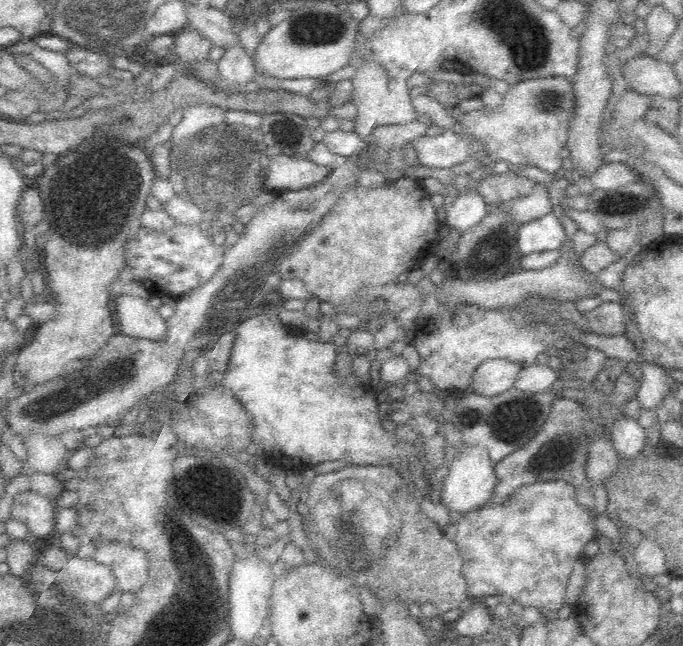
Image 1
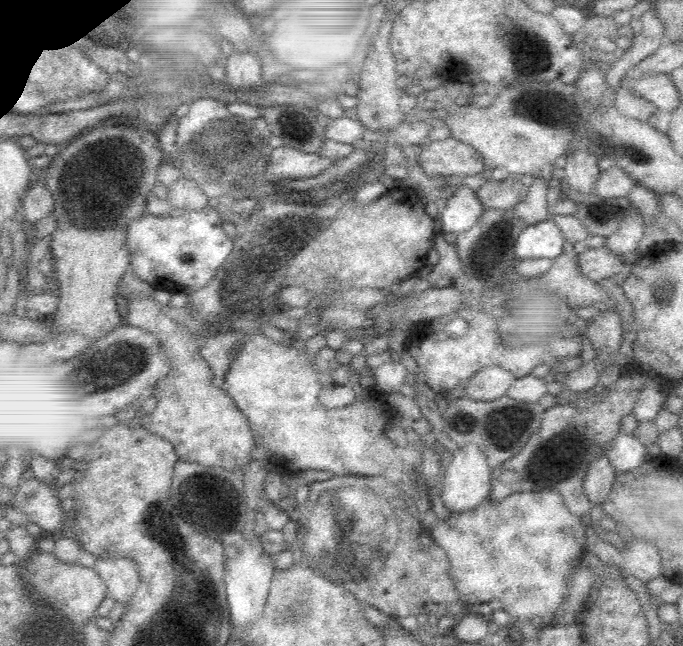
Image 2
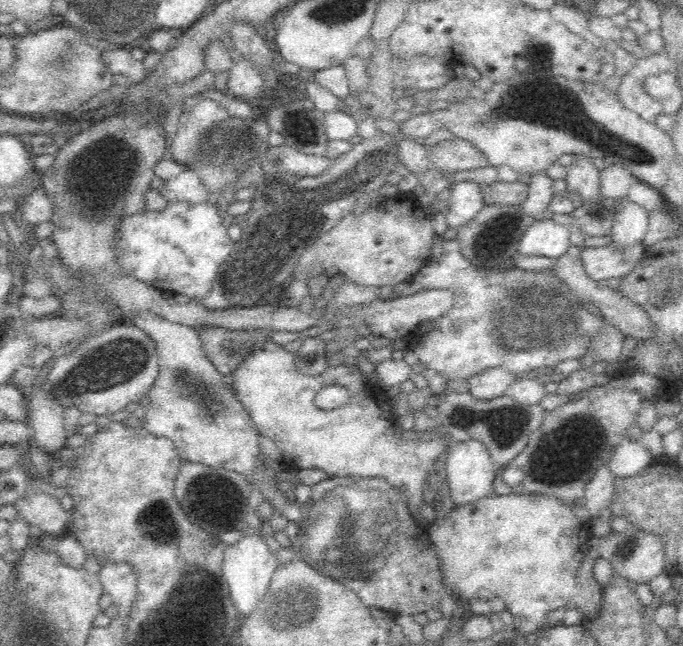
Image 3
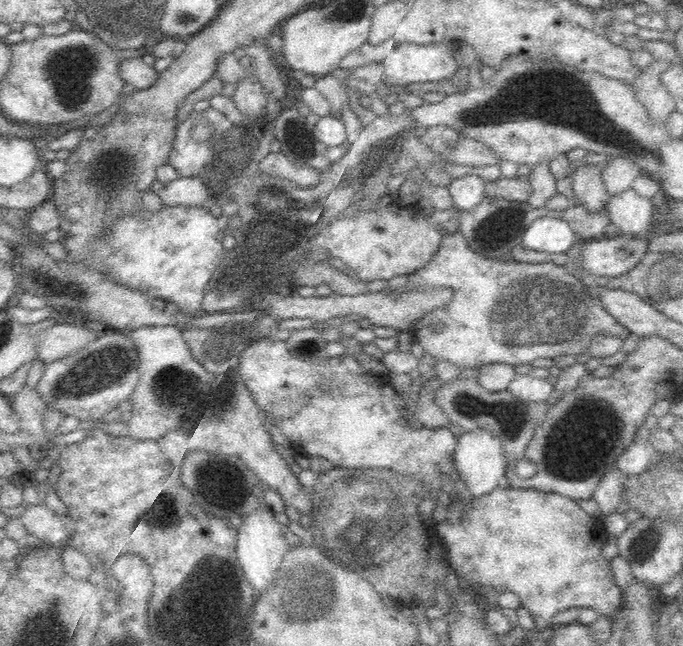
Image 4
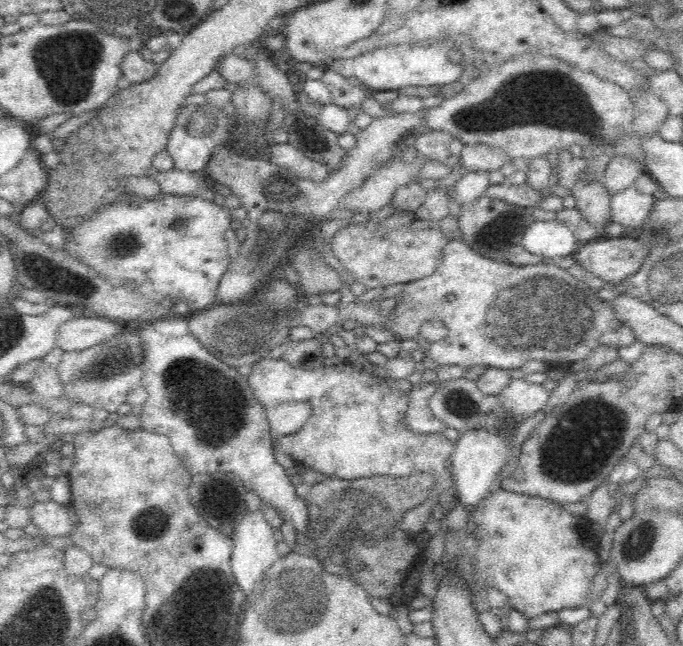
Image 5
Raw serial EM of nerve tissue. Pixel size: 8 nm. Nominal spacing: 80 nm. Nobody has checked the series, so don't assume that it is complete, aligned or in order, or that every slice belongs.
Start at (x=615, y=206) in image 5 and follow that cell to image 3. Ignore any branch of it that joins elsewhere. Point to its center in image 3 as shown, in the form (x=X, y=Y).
(x=630, y=226)

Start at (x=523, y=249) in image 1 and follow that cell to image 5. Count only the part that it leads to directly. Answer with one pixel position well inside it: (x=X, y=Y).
(x=547, y=238)

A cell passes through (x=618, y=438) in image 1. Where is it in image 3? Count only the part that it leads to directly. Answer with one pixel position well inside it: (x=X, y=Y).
(x=631, y=458)

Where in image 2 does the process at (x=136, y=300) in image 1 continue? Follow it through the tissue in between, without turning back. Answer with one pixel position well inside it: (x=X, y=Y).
(x=200, y=419)

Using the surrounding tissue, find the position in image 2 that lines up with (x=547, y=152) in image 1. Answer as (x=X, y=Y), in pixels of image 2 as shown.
(x=541, y=160)

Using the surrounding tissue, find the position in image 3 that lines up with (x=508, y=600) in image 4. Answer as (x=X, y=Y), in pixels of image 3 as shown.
(x=495, y=603)

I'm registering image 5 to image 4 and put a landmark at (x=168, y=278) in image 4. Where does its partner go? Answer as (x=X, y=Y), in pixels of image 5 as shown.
(x=174, y=271)

